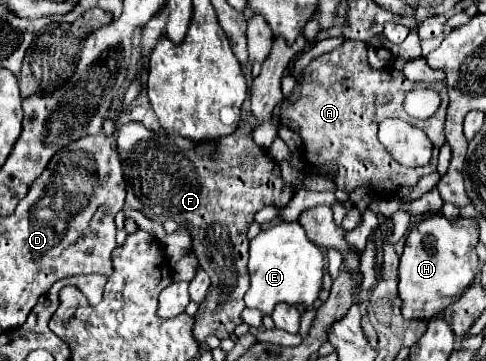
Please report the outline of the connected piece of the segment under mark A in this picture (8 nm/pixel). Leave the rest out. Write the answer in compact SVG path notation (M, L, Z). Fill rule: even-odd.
M343 41L337 49L323 53L321 57L313 59L305 73L303 73L303 81L301 81L301 99L295 103L289 103L285 107L281 107L279 111L279 119L283 125L287 125L289 129L297 131L303 137L303 149L305 149L305 161L309 165L321 165L325 161L335 161L337 163L337 177L335 177L335 187L341 191L353 191L355 187L379 187L385 195L395 195L399 187L413 187L423 175L435 173L437 167L437 157L439 157L439 149L445 143L445 111L449 105L449 97L447 97L447 87L445 81L443 83L429 83L429 86L423 83L413 83L409 81L399 69L395 67L385 67L385 69L371 69L367 63L367 45L363 41ZM428 88L437 91L441 95L441 105L439 109L433 113L433 117L425 119L425 121L417 121L411 119L405 109L403 109L403 101L407 91L415 91L415 89ZM385 117L399 117L405 119L409 123L413 123L415 127L423 129L425 135L431 139L433 143L433 157L429 161L429 165L421 167L421 169L405 169L403 165L397 165L391 157L389 151L381 145L381 141L377 139L377 125L379 121L383 121Z

